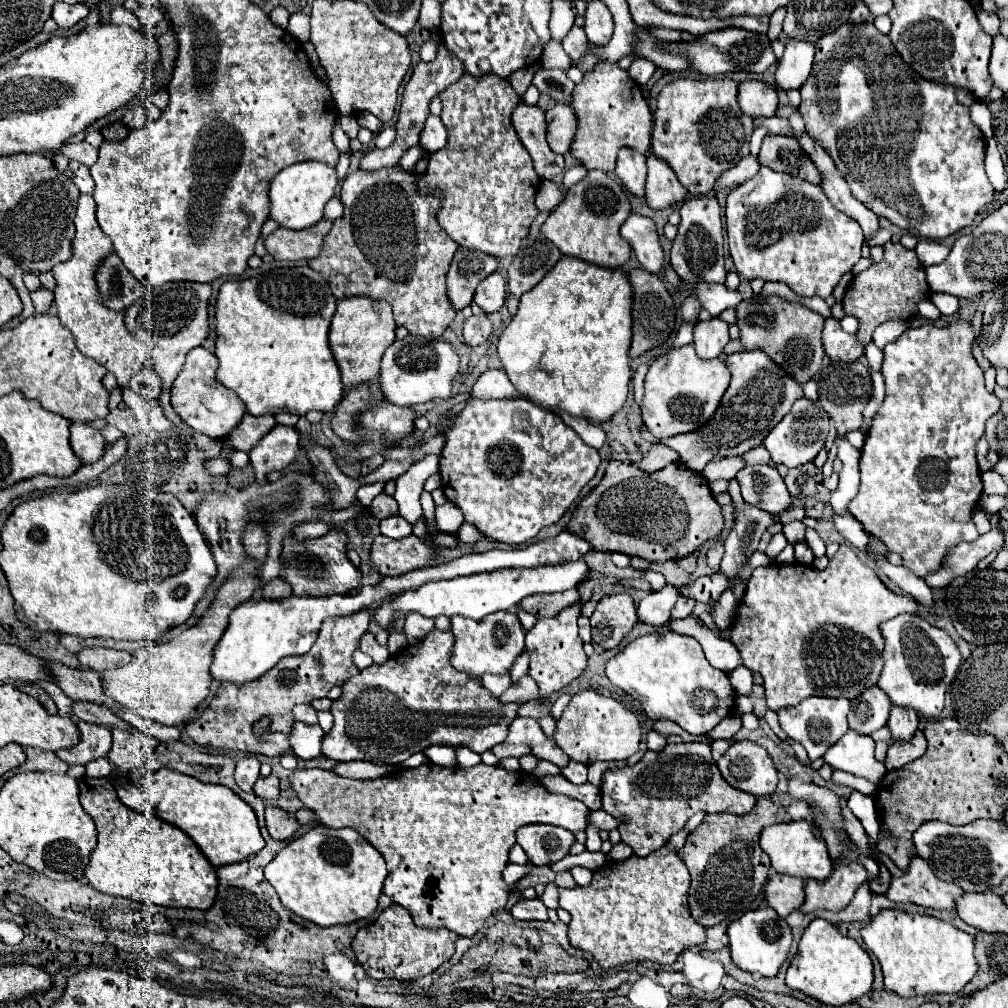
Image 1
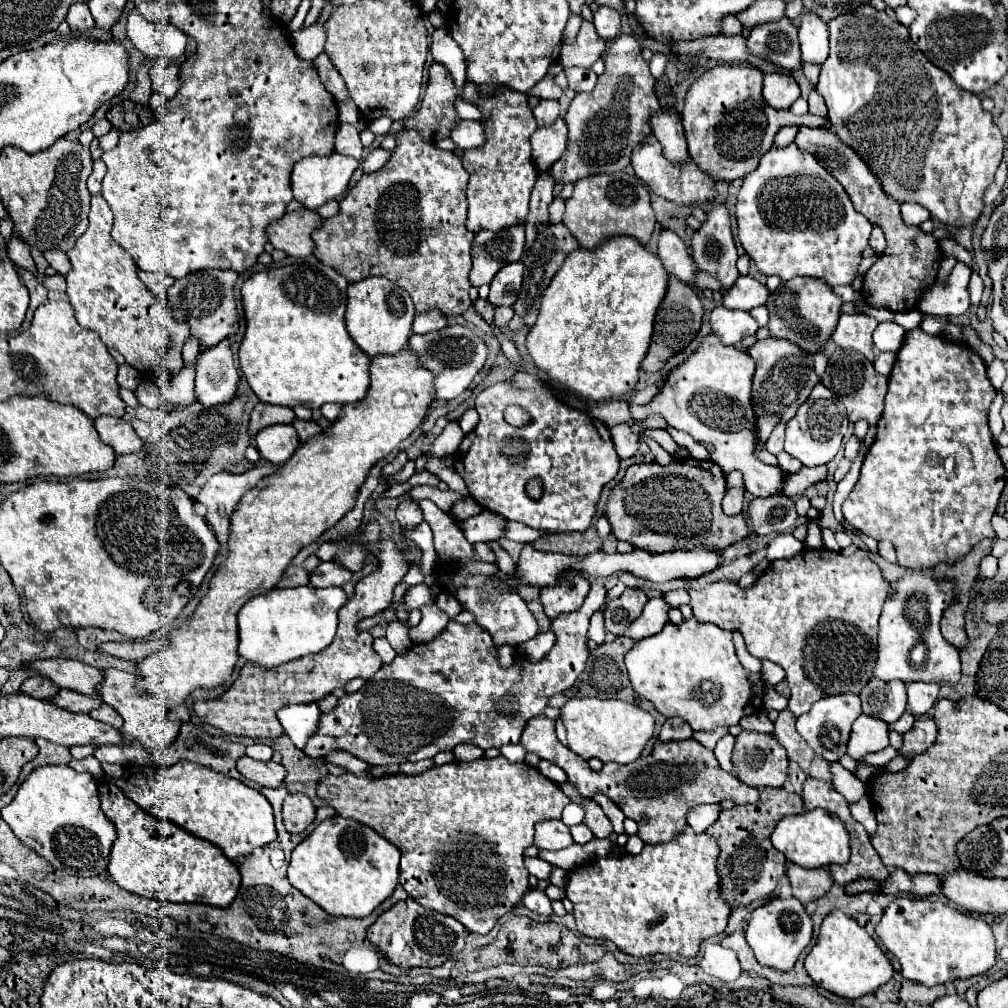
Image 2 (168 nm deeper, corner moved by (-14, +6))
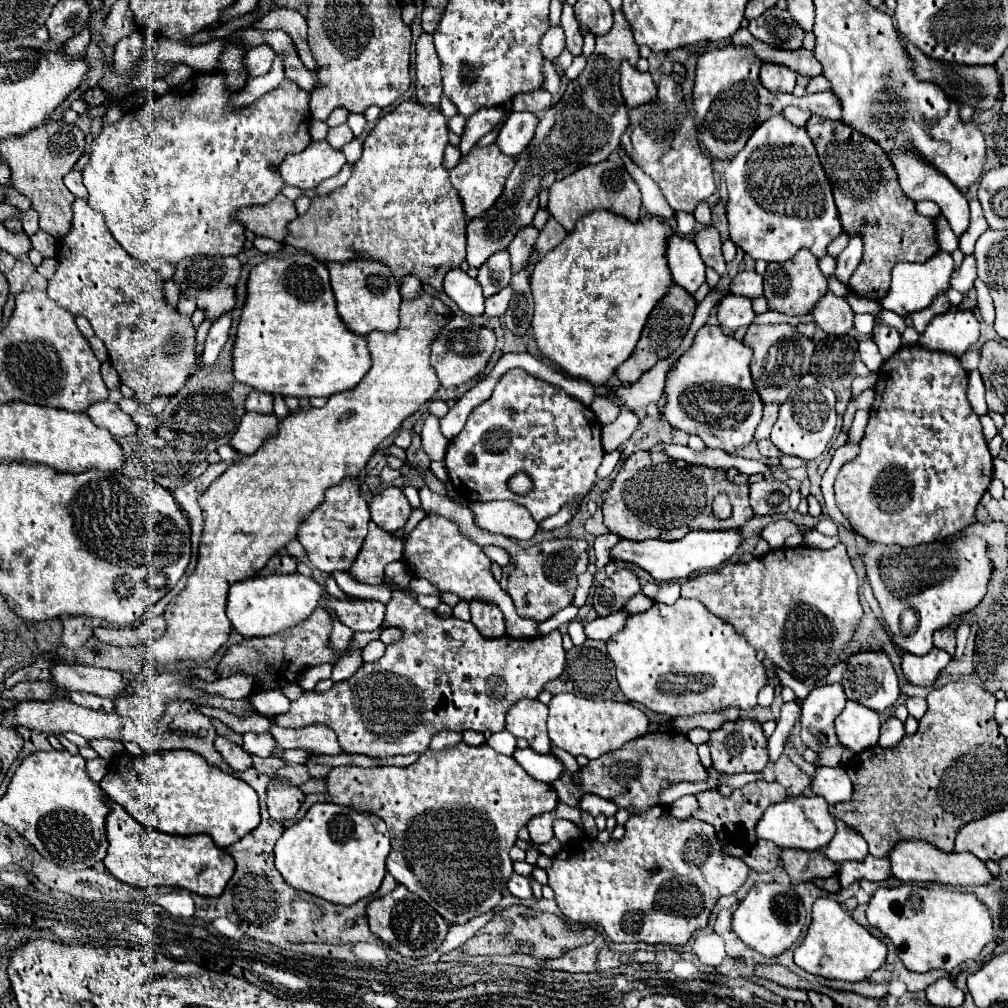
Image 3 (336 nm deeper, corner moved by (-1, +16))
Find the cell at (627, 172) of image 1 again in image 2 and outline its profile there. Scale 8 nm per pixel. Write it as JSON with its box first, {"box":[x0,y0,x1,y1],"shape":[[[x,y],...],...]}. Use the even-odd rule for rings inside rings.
{"box":[631,136,715,204],"shape":[[[655,136],[645,138],[639,146],[635,146],[633,154],[631,154],[631,166],[635,170],[635,174],[649,186],[651,192],[655,192],[657,196],[663,196],[667,200],[673,200],[677,204],[693,204],[693,202],[707,202],[713,200],[715,192],[713,192],[713,180],[703,174],[693,160],[689,162],[689,166],[673,166],[663,154],[661,154],[661,146],[657,142]]]}

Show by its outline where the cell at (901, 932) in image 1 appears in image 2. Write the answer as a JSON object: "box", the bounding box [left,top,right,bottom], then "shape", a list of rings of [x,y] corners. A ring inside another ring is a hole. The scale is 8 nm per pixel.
{"box":[875,898,997,986],"shape":[[[927,898],[893,900],[885,908],[875,932],[883,946],[899,960],[901,974],[913,982],[923,982],[925,986],[985,974],[997,958],[995,938],[985,920],[961,914],[955,908]]]}

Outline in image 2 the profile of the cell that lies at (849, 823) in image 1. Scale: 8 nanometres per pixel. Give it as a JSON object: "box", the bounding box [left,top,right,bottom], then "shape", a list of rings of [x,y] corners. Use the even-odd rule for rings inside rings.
{"box":[831,762,867,802],"shape":[[[837,762],[831,764],[831,772],[833,772],[835,790],[839,790],[847,802],[859,802],[865,796],[867,786],[855,774],[845,770],[841,764]]]}

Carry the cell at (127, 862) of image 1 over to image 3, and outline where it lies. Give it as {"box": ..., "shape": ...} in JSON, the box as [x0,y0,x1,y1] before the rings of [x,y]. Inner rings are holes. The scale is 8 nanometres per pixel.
{"box":[104,802,234,896],"shape":[[[110,802],[110,816],[106,822],[108,834],[108,854],[104,858],[104,866],[110,874],[126,882],[130,886],[150,888],[150,886],[174,886],[184,888],[188,892],[200,896],[220,896],[234,874],[234,858],[224,848],[218,848],[214,840],[206,834],[194,836],[170,836],[162,832],[154,832],[142,824],[138,824],[132,816],[128,816],[122,806]]]}

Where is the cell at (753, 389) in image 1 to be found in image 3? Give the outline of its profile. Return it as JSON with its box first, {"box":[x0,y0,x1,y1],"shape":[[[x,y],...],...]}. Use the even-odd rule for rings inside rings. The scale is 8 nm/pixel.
{"box":[744,324,814,404],"shape":[[[750,324],[744,336],[744,344],[754,350],[750,368],[752,368],[752,378],[758,388],[758,394],[762,396],[762,402],[782,404],[792,392],[792,388],[798,384],[798,380],[804,374],[808,374],[814,342],[804,334],[800,334],[790,324]]]}

